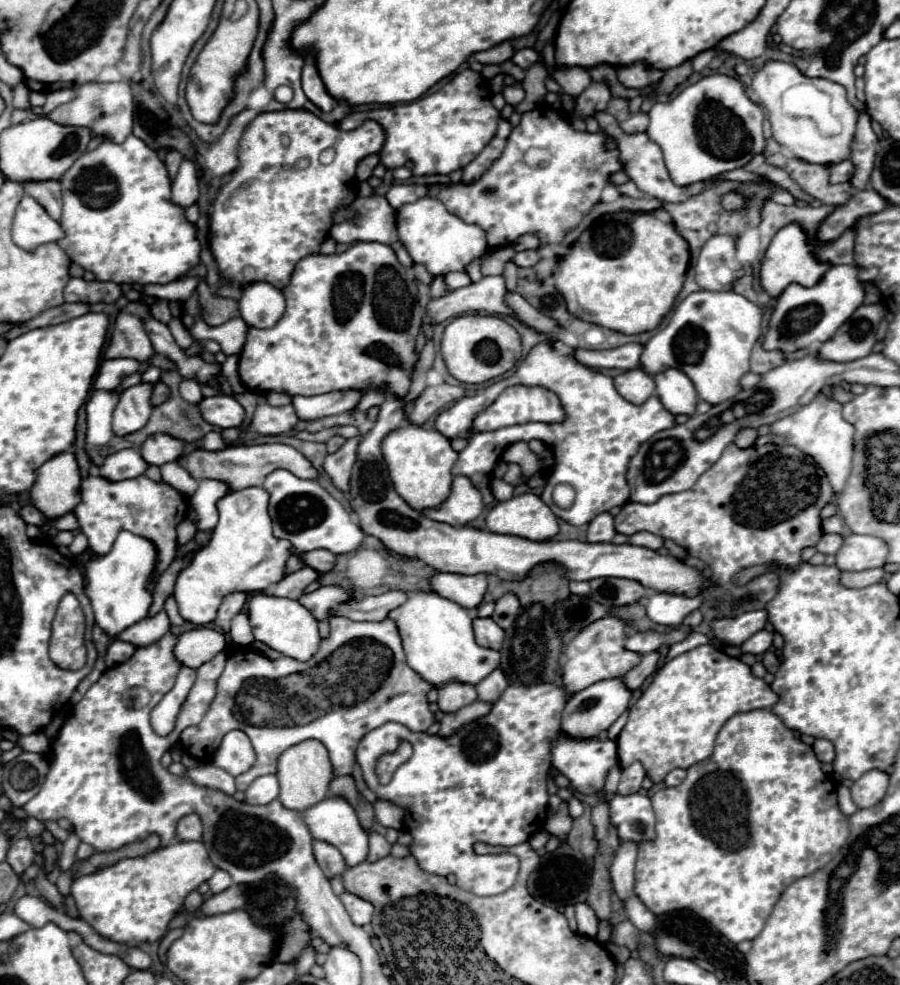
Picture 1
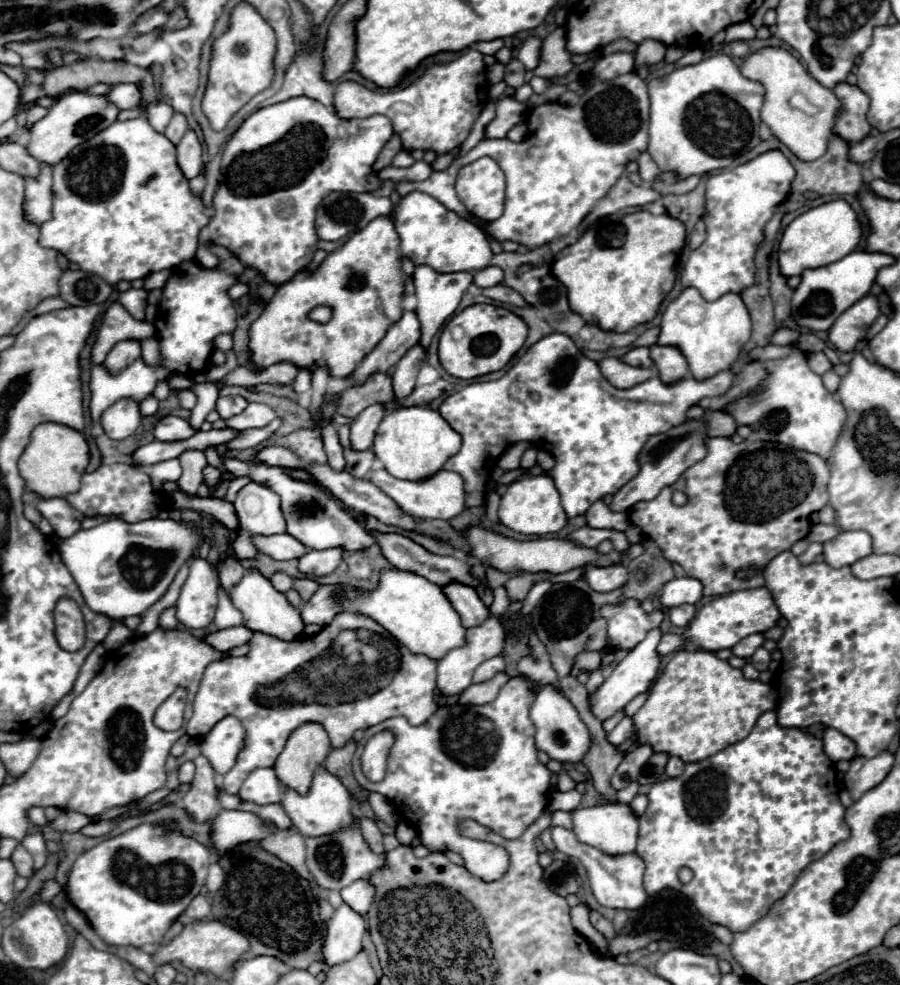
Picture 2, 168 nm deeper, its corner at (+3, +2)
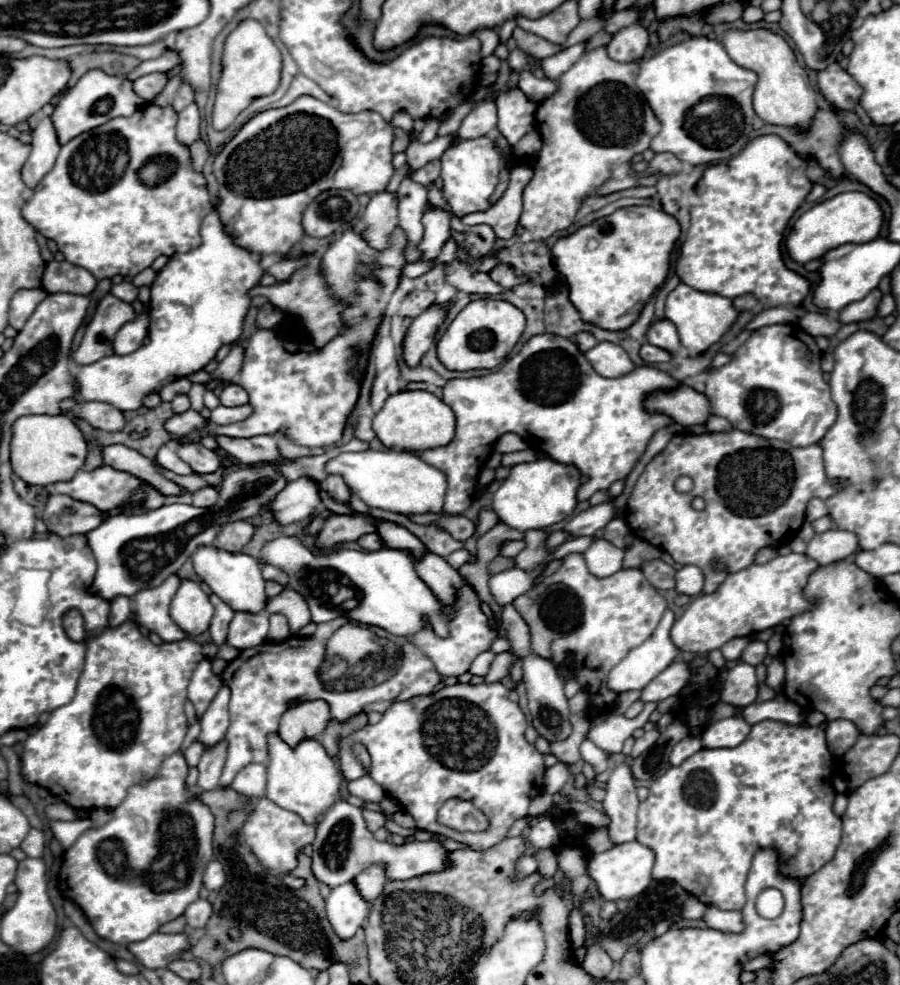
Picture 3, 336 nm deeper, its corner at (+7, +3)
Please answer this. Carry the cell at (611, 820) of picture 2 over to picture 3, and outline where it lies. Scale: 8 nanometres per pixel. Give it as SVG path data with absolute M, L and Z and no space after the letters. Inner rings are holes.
M628 764L612 770L606 784L606 798L602 802L604 814L610 818L608 836L612 844L632 842L636 838L636 814L638 814L636 786Z

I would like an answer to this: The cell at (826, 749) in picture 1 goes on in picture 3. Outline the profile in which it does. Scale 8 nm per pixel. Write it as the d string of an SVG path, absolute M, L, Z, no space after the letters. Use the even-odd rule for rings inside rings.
M834 720L828 722L826 726L826 742L830 746L830 752L836 758L842 758L846 754L848 748L852 748L852 744L858 740L858 730L852 722L848 720Z

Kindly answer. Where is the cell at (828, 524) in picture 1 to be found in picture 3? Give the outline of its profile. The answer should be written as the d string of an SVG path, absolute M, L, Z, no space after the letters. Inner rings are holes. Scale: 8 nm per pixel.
M816 498L816 500L810 500L808 508L806 508L806 522L812 522L812 520L818 520L822 516L828 516L828 508L824 504L824 500Z

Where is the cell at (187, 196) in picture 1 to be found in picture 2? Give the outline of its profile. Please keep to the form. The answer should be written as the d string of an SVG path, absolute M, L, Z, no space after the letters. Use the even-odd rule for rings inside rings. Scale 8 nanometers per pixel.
M188 129L184 133L184 137L180 139L180 143L176 145L178 149L178 165L182 169L182 173L192 179L200 173L202 167L202 143L196 135L194 129Z

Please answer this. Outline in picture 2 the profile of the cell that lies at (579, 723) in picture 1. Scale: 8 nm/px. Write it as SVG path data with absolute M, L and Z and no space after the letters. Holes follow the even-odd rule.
M652 629L652 631L648 633L648 637L646 637L642 643L638 643L638 645L620 661L620 665L618 665L618 667L612 671L612 675L602 683L602 687L600 687L594 695L590 695L592 713L594 713L596 717L600 717L602 721L608 719L608 717L612 717L616 711L624 709L626 703L632 701L636 695L640 695L640 693L644 693L644 691L650 689L650 685L654 683L654 679L656 679L656 675L658 675L658 667L660 667L660 661L662 661L662 657L660 657L658 651L656 651L660 639L662 639L662 631L660 631L660 629Z

